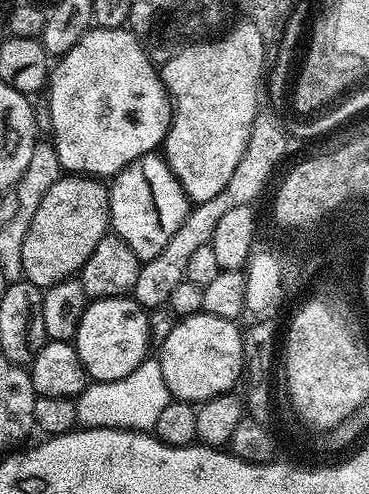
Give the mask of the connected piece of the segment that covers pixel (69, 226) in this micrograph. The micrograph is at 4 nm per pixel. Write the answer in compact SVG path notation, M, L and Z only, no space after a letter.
M63 174L52 190L44 194L36 215L32 217L32 226L28 226L28 234L24 234L24 279L45 290L81 273L84 262L92 258L92 250L100 246L110 231L109 187L98 178Z

